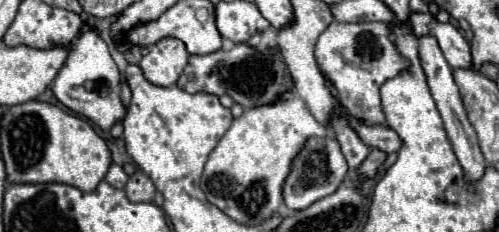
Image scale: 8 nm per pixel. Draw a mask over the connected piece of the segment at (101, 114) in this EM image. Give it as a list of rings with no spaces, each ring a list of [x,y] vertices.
[[[82,24],[78,40],[72,44],[72,52],[52,84],[52,92],[58,102],[98,124],[102,130],[112,128],[114,122],[124,118],[126,108],[120,102],[120,70],[110,56],[108,44],[100,38],[100,32],[94,26]]]

